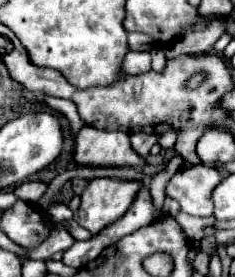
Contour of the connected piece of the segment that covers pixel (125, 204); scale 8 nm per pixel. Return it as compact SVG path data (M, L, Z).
M111 177L91 179L73 219L87 231L101 233L131 209L139 189L139 181L119 181Z

